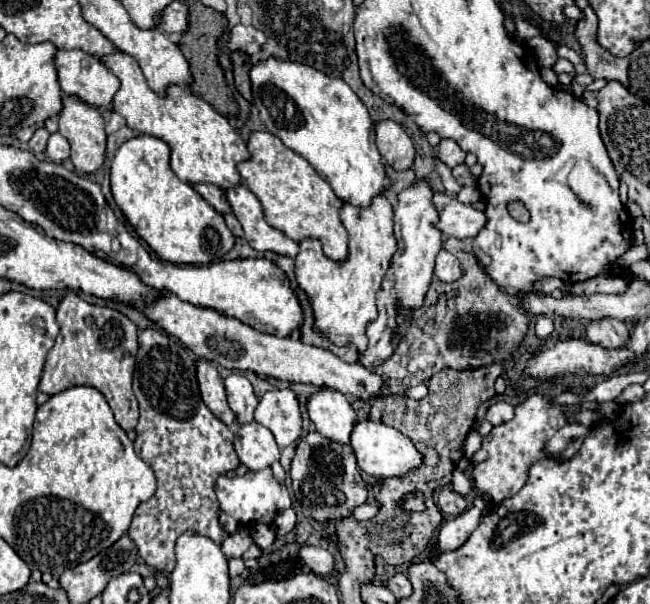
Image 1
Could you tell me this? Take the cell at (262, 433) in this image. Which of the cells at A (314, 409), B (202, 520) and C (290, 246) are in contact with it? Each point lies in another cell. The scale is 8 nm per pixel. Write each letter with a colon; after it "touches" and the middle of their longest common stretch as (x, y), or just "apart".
A: apart
B: touches (234, 448)
C: apart

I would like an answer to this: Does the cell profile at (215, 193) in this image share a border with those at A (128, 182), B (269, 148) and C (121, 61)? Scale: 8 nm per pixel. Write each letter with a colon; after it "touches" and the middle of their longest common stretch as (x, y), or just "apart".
A: touches (206, 200)
B: apart
C: touches (212, 185)

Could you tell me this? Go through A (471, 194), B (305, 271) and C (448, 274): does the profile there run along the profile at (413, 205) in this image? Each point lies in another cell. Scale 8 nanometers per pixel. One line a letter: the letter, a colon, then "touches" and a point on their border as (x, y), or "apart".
A: apart
B: touches (383, 283)
C: touches (435, 262)

